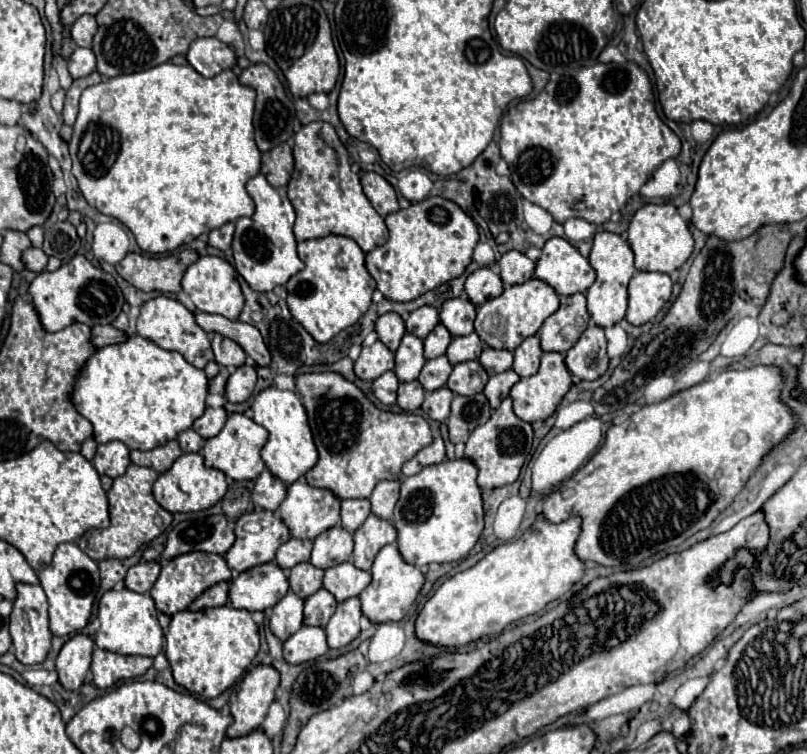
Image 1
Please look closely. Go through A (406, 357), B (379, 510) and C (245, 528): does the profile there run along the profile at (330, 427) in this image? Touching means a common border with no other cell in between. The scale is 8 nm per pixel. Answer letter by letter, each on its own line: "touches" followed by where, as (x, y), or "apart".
A: apart
B: touches (381, 481)
C: apart

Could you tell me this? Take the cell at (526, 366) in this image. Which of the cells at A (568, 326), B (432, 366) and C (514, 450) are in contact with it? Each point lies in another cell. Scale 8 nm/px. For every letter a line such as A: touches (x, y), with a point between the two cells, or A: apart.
A: touches (539, 343)
B: apart
C: apart

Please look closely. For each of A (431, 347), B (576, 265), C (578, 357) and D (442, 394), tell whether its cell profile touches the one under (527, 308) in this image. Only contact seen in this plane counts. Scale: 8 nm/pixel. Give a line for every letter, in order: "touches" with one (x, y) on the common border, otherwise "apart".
A: apart
B: touches (548, 285)
C: apart
D: apart

